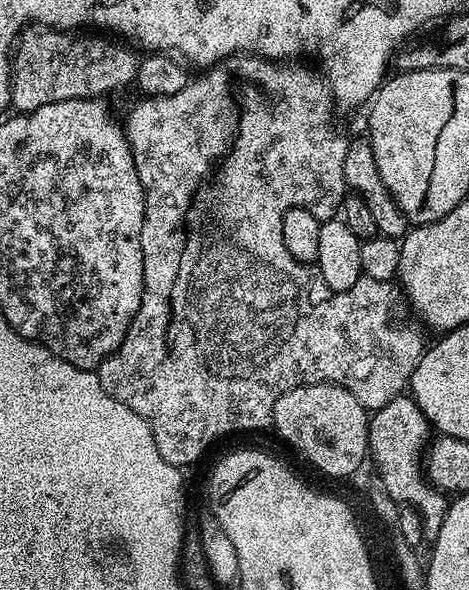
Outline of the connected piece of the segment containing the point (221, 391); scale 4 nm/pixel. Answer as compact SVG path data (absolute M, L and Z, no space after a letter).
M253 55L226 57L218 64L209 66L203 72L206 73L203 77L198 77L195 81L193 78L180 91L143 96L143 101L138 101L131 107L126 121L124 117L126 138L136 163L136 175L140 175L146 196L146 214L140 243L144 255L144 285L148 285L148 299L152 299L156 321L130 325L122 345L114 352L120 363L114 363L112 373L97 375L104 387L112 387L116 383L112 387L112 395L116 395L117 401L120 400L124 387L130 385L130 391L124 395L124 407L136 411L136 415L148 423L152 435L160 442L164 452L171 454L171 460L178 461L185 456L203 453L207 445L229 438L229 433L242 433L245 429L269 430L280 395L301 385L339 385L356 395L358 402L368 411L384 407L384 403L407 392L412 371L416 371L424 352L423 330L417 324L398 326L394 322L394 308L398 305L398 297L400 301L400 293L393 280L381 281L363 275L348 291L334 293L332 287L324 283L324 275L320 275L317 264L305 265L292 259L288 247L284 247L282 224L288 210L304 207L312 211L312 215L326 219L331 216L330 209L337 210L348 195L344 180L344 155L350 141L340 130L334 129L336 106L334 97L330 94L330 85L321 72L314 70L313 73L308 66L298 64L302 63L270 61L266 57Z

